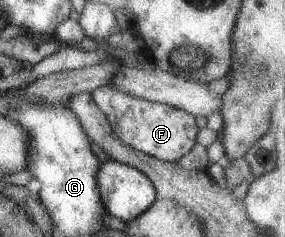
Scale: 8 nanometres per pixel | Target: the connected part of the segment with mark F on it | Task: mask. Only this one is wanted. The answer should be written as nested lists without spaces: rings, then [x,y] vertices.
[[[113,85],[98,87],[91,95],[106,115],[116,136],[130,148],[163,161],[176,163],[197,143],[195,138],[199,128],[195,116],[185,110],[130,96]]]

